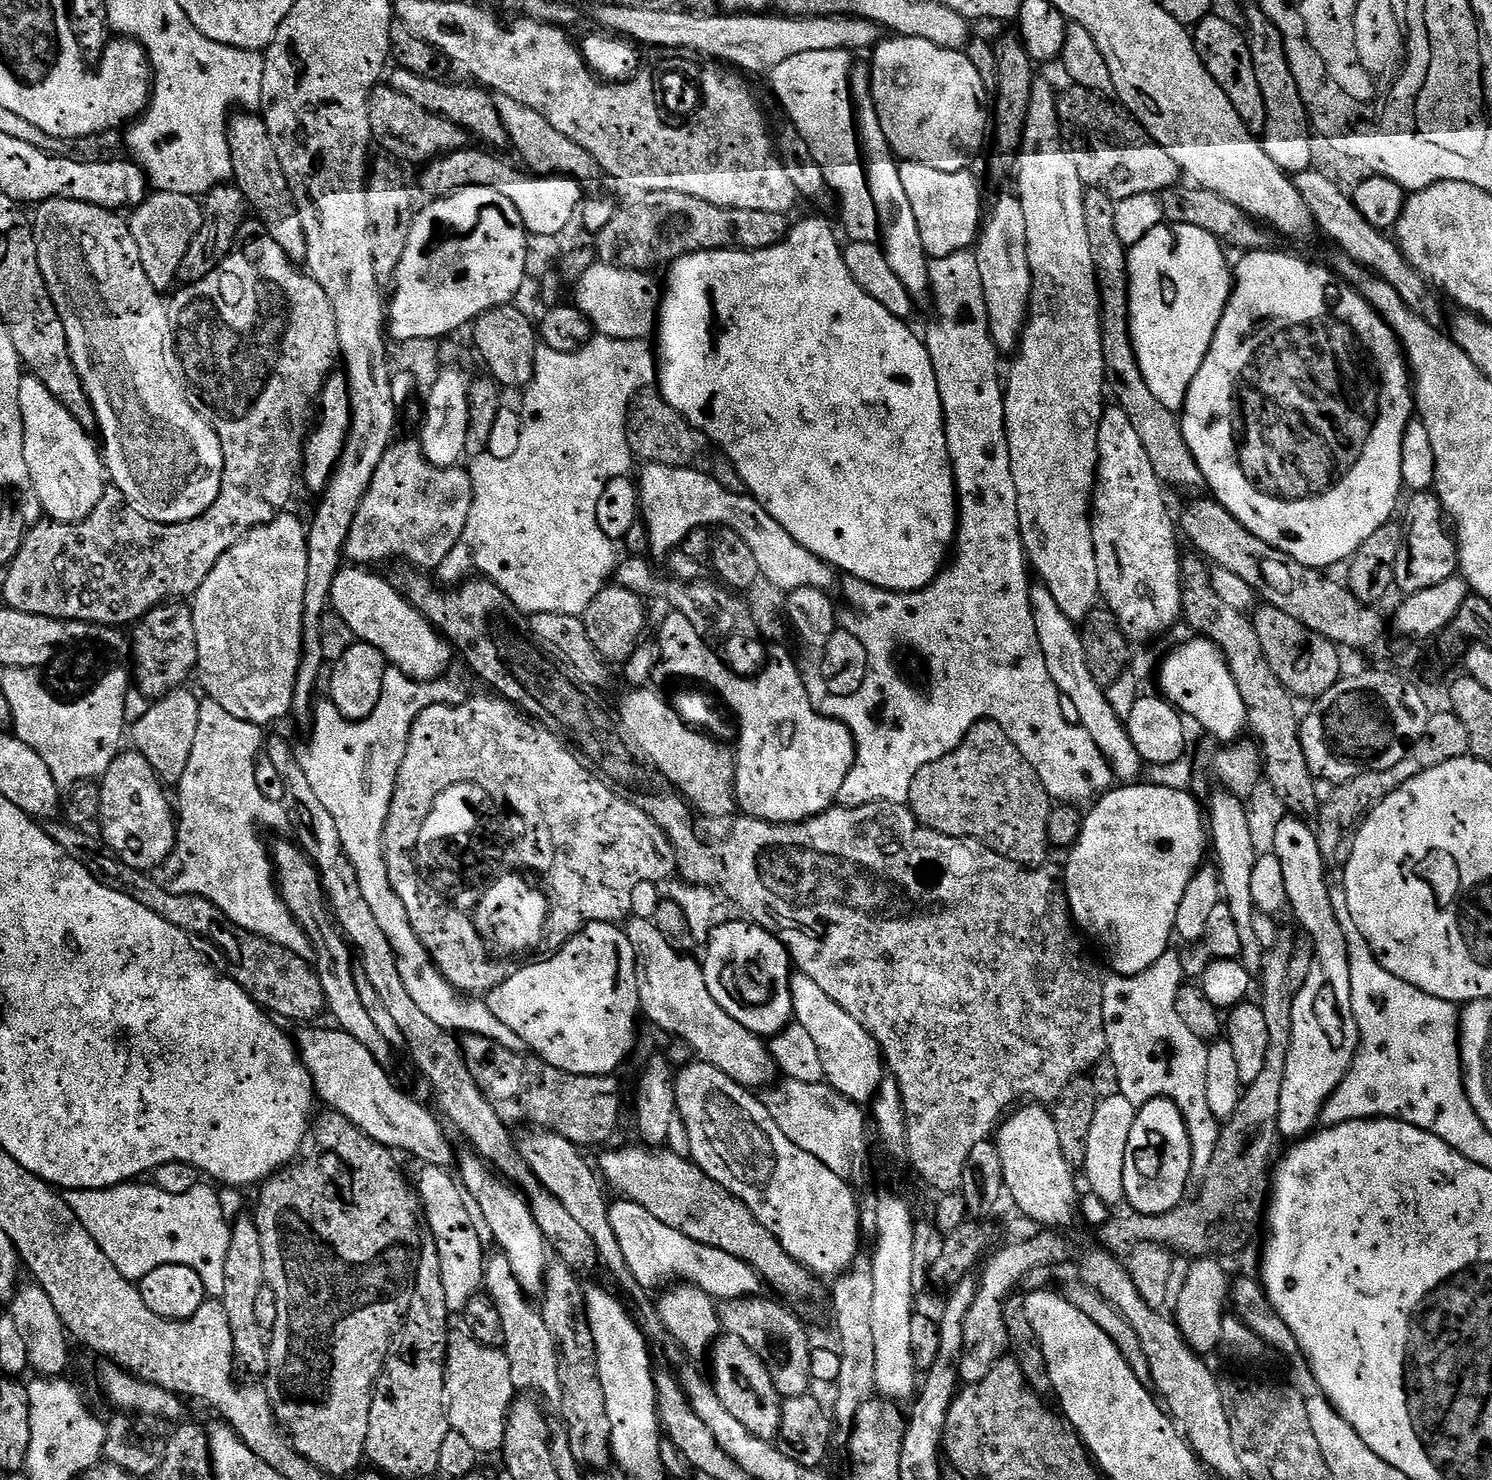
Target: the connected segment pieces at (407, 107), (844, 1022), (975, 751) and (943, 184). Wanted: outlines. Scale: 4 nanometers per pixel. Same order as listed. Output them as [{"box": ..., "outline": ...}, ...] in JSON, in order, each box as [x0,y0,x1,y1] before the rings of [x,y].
[{"box":[370,84,470,164],"outline":[[[380,84],[372,91],[370,106],[370,126],[373,141],[384,148],[389,157],[406,164],[426,164],[458,149],[467,147],[470,137],[463,128],[442,116],[436,116],[418,106],[405,95],[398,94],[391,85]]]},{"box":[792,971,886,1106],"outline":[[[799,971],[792,977],[792,1014],[795,1023],[806,1026],[814,1046],[818,1046],[827,1084],[854,1104],[864,1106],[875,1101],[886,1079],[886,1065],[878,1042],[860,1025],[858,1018],[850,1018],[834,998],[829,998],[815,984],[814,978],[806,978]]]},{"box":[907,720,1054,866],"outline":[[[980,720],[964,735],[963,742],[938,762],[930,762],[908,781],[907,807],[926,828],[935,828],[947,836],[962,836],[966,840],[977,840],[990,850],[1002,854],[1002,858],[1025,866],[1044,866],[1049,863],[1050,816],[1054,807],[1052,795],[1042,786],[1042,778],[1022,758],[1018,746],[1010,742],[1006,730],[993,720]]]},{"box":[900,160,982,257],"outline":[[[905,160],[900,173],[902,187],[910,198],[914,219],[922,234],[922,246],[929,257],[963,252],[977,243],[982,231],[982,208],[980,212],[980,184],[971,176],[971,171],[947,172],[917,160]]]}]

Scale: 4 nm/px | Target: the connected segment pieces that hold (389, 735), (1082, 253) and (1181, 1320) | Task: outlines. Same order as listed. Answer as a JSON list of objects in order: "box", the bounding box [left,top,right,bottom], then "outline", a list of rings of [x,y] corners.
[{"box":[299,666,492,1034],"outline":[[[393,666],[385,667],[384,681],[382,682],[382,698],[365,720],[347,720],[338,706],[334,706],[331,698],[324,698],[317,703],[314,709],[314,723],[311,725],[312,741],[305,752],[299,753],[302,770],[306,770],[306,778],[310,786],[314,786],[319,800],[326,805],[326,810],[334,814],[334,822],[338,826],[338,834],[342,834],[342,846],[346,846],[346,854],[350,862],[354,862],[354,870],[358,870],[358,882],[362,882],[362,894],[366,894],[366,902],[370,902],[370,910],[374,910],[374,918],[378,918],[378,926],[390,938],[390,946],[394,946],[394,954],[398,958],[398,974],[402,974],[402,982],[406,982],[406,990],[410,990],[410,998],[418,1002],[418,1007],[438,1026],[449,1030],[465,1028],[468,1034],[480,1034],[485,1031],[484,1023],[492,1020],[492,1011],[486,1006],[483,999],[463,1000],[450,981],[437,968],[437,963],[428,952],[426,946],[419,940],[414,926],[407,916],[406,907],[398,894],[391,888],[387,874],[387,862],[384,857],[384,827],[390,814],[391,800],[394,798],[398,770],[402,766],[402,758],[406,758],[406,746],[410,742],[412,724],[426,710],[435,704],[452,704],[461,699],[460,688],[450,681],[450,678],[441,678],[432,683],[420,683],[407,677]]]},{"box":[1004,78,1106,622],"outline":[[[1038,78],[1034,82],[1024,136],[1014,156],[1014,192],[1020,197],[1022,214],[1026,214],[1026,250],[1032,275],[1032,302],[1020,337],[1017,360],[1006,372],[1004,421],[1014,490],[1018,490],[1020,533],[1031,571],[1040,575],[1039,583],[1050,590],[1062,614],[1082,622],[1101,599],[1090,509],[1096,487],[1096,470],[1100,467],[1098,426],[1106,407],[1106,362],[1102,358],[1100,291],[1094,258],[1090,254],[1090,234],[1086,234],[1086,186],[1062,135],[1057,99],[1057,89],[1052,89],[1050,81]]]},{"box":[1174,1258,1230,1358],"outline":[[[1196,1258],[1191,1264],[1192,1269],[1182,1276],[1182,1294],[1178,1294],[1178,1302],[1174,1306],[1174,1319],[1188,1345],[1199,1356],[1208,1358],[1215,1348],[1221,1347],[1222,1322],[1230,1300],[1230,1276],[1224,1273],[1220,1265],[1223,1263],[1216,1258]]]}]

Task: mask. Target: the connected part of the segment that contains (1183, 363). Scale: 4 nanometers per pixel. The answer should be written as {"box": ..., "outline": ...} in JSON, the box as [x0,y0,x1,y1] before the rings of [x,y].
{"box":[1128,222,1234,413],"outline":[[[1167,222],[1154,226],[1142,242],[1138,242],[1128,253],[1128,305],[1130,306],[1130,318],[1132,319],[1132,345],[1138,358],[1138,366],[1142,370],[1142,378],[1146,378],[1146,386],[1150,386],[1150,394],[1166,406],[1166,410],[1179,413],[1184,407],[1190,386],[1206,358],[1206,354],[1212,345],[1214,334],[1220,325],[1220,319],[1224,313],[1224,307],[1228,304],[1228,297],[1232,295],[1232,286],[1234,283],[1233,273],[1230,271],[1230,260],[1224,257],[1225,249],[1219,240],[1215,240],[1206,230],[1198,230],[1198,226],[1182,226],[1181,224],[1169,224]]]}

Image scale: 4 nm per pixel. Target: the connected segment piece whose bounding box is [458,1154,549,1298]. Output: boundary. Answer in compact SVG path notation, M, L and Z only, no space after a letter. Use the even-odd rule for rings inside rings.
M475 1154L462 1155L458 1160L458 1180L465 1192L474 1194L478 1205L486 1214L490 1230L493 1231L495 1243L504 1251L507 1267L514 1270L522 1290L529 1297L536 1298L545 1291L544 1271L548 1268L548 1252L546 1241L538 1222L534 1222L532 1209L527 1200L520 1195L515 1187L509 1186L484 1160ZM541 1291L541 1292L540 1292ZM540 1292L540 1293L539 1293Z

